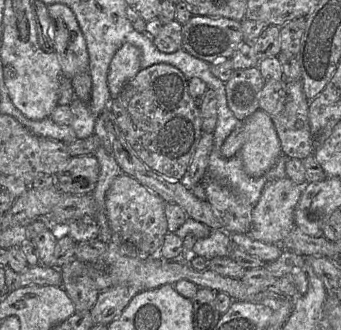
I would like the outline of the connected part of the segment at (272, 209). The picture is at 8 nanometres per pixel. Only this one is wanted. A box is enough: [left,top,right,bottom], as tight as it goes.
[249,177,303,244]

